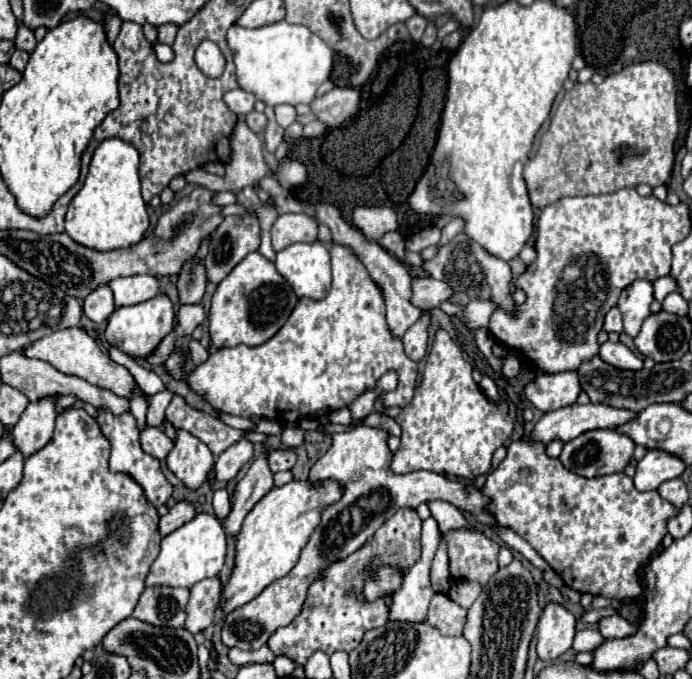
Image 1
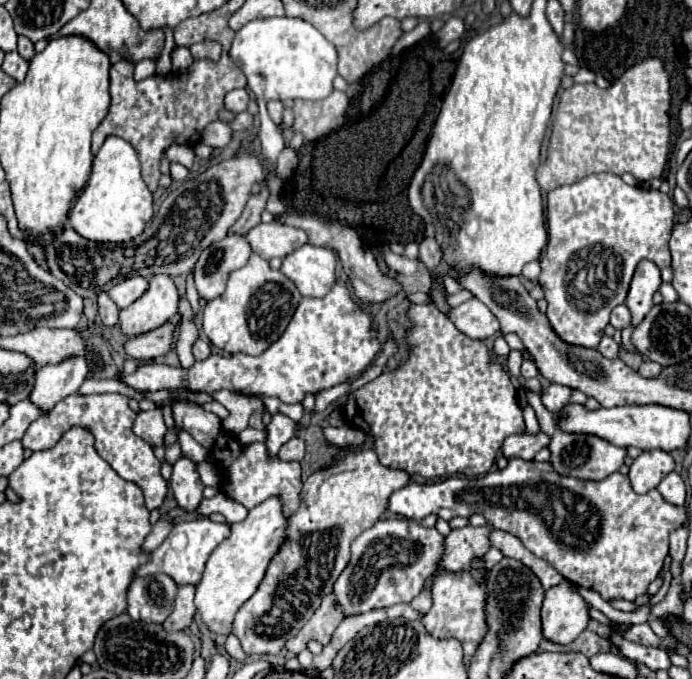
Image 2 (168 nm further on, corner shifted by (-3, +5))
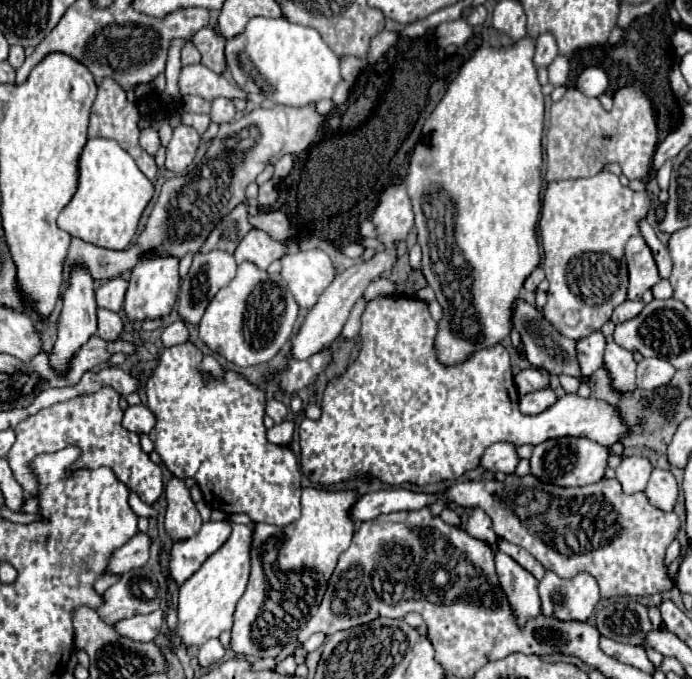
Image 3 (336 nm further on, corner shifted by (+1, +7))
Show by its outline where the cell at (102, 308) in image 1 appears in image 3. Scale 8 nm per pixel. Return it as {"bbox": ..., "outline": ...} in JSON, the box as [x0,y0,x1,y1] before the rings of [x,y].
{"bbox":[98,309,122,341],"outline":[[[98,309],[98,335],[104,341],[118,341],[120,333],[122,333],[122,319],[108,309]]]}

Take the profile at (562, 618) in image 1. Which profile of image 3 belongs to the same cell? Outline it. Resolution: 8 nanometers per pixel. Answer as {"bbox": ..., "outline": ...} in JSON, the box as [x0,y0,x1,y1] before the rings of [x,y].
{"bbox":[540,571,600,621],"outline":[[[546,571],[540,581],[542,613],[562,621],[586,621],[600,599],[598,583],[590,573],[578,573],[572,579],[562,579]]]}

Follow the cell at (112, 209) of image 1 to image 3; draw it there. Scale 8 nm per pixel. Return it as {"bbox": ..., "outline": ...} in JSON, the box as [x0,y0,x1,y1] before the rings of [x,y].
{"bbox":[58,139,152,251],"outline":[[[88,139],[78,159],[78,189],[58,215],[58,227],[86,243],[122,251],[134,237],[140,215],[152,199],[152,193],[152,181],[116,141]]]}

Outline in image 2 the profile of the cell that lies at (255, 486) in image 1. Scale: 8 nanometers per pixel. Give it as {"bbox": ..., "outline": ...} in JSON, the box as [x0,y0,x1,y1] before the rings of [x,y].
{"bbox":[266,415,294,459],"outline":[[[272,415],[272,421],[270,425],[266,427],[266,451],[268,451],[268,457],[274,459],[280,451],[280,447],[290,441],[294,437],[294,421],[286,415]]]}

